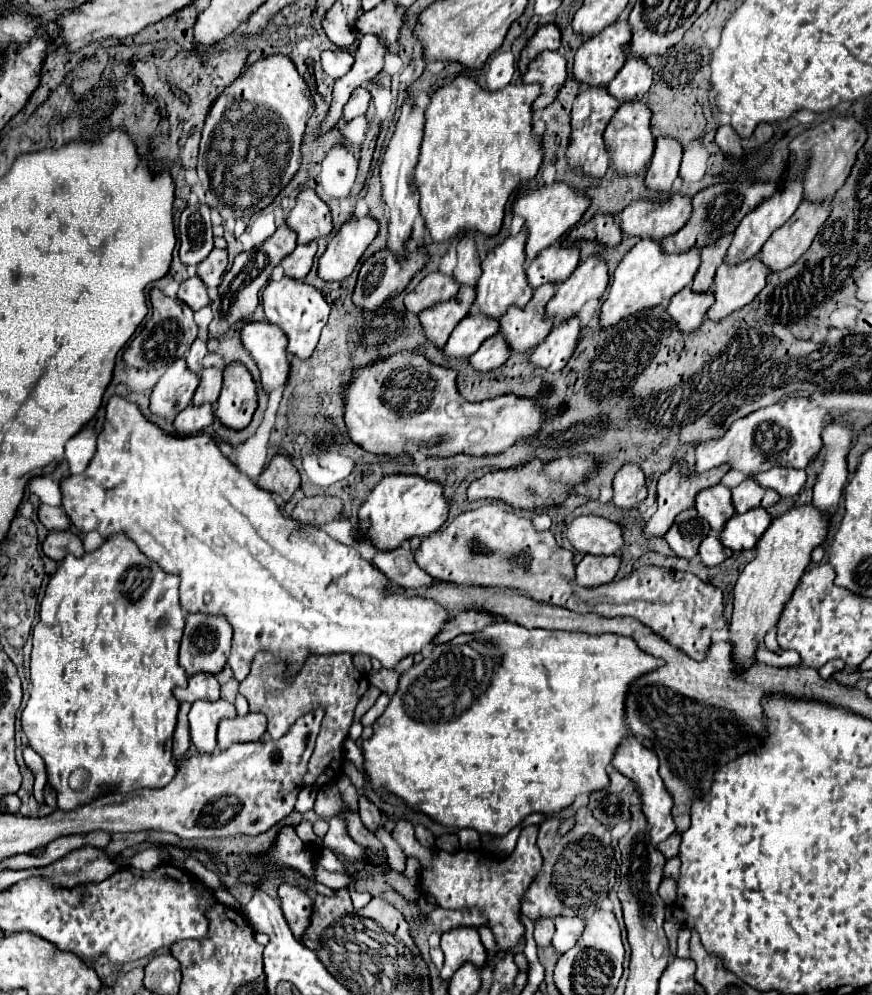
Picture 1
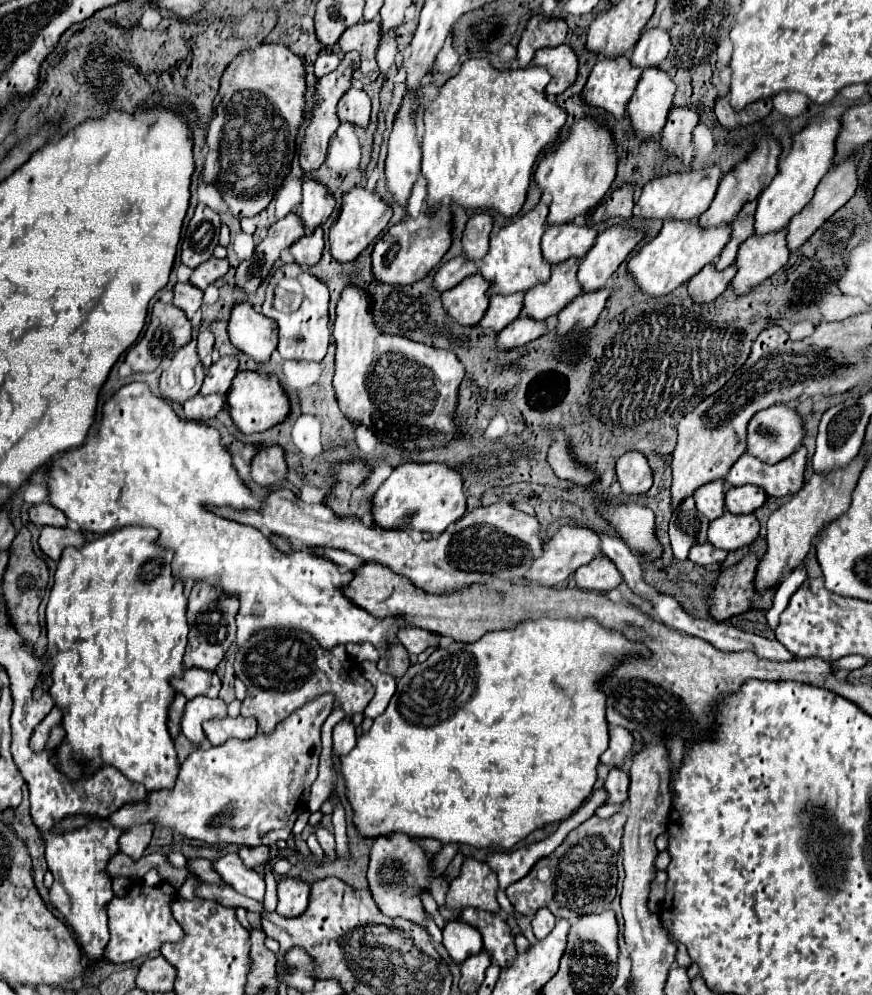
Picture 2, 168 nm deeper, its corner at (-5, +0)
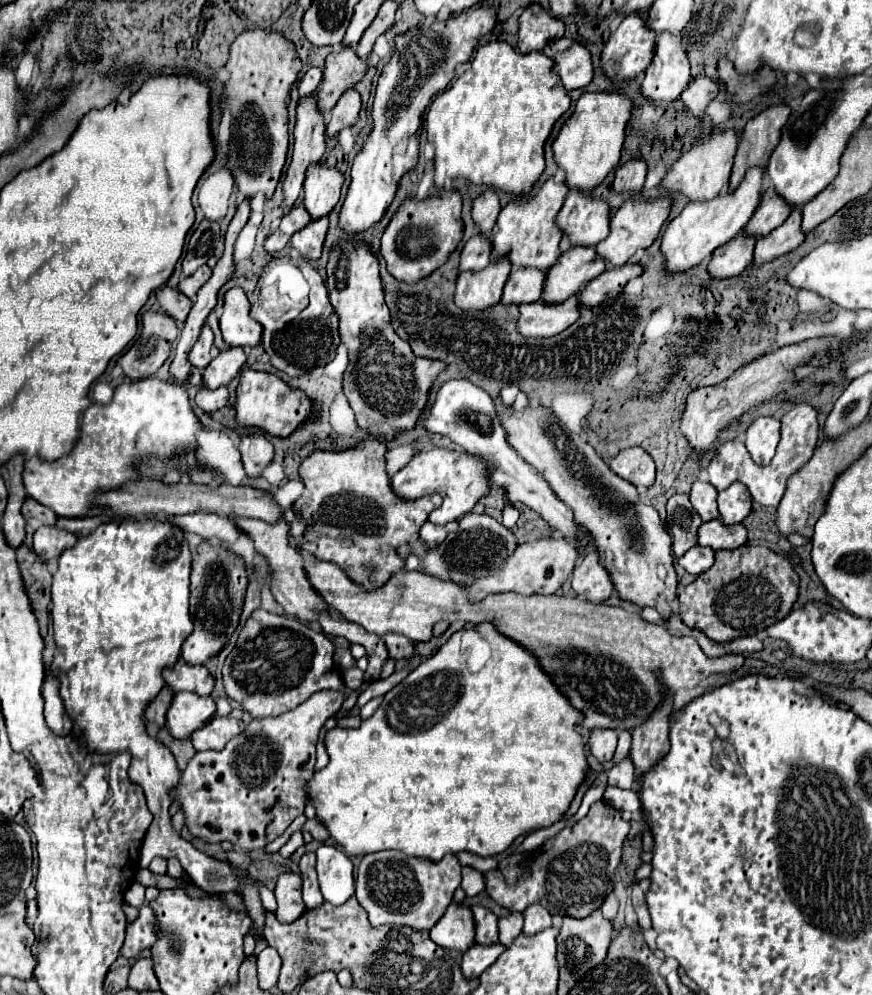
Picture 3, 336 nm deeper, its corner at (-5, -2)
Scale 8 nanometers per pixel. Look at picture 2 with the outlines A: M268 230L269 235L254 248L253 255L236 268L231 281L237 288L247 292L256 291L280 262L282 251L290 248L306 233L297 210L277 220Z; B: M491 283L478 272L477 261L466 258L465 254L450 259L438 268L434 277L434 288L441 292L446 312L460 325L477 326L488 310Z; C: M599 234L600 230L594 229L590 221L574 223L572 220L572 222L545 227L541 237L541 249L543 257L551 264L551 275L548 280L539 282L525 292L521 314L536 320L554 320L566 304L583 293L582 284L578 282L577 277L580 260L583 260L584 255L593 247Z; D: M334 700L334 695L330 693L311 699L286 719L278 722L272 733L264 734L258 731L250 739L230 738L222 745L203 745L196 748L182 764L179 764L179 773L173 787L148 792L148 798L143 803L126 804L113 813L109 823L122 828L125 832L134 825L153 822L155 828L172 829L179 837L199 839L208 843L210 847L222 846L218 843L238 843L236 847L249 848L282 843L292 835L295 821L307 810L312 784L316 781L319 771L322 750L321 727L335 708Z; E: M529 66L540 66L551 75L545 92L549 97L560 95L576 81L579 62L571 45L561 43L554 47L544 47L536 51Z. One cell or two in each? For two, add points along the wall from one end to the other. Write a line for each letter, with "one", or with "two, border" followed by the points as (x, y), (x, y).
A: one
B: two, border (477, 272), (468, 275), (454, 286), (441, 292)
C: two, border (579, 260), (576, 257), (569, 257), (551, 266)
D: one
E: one

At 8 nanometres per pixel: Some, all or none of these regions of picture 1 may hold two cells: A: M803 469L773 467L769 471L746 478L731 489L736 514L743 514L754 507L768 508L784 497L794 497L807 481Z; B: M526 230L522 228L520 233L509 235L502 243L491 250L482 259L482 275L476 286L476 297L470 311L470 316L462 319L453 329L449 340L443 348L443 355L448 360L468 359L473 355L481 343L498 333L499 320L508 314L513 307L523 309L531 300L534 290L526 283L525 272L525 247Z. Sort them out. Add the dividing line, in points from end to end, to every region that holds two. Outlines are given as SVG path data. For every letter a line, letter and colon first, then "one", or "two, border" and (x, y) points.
A: two, border (752, 478), (763, 486), (773, 488), (782, 497)
B: two, border (470, 316), (481, 314), (498, 320)

